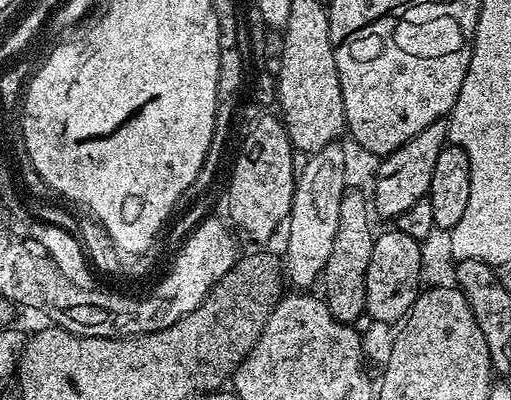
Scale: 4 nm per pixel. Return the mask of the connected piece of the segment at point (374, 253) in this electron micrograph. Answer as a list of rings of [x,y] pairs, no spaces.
[[[390,229],[375,236],[376,241],[371,249],[370,264],[367,268],[366,294],[376,323],[397,324],[407,316],[413,303],[422,289],[421,275],[421,242],[397,229]]]

